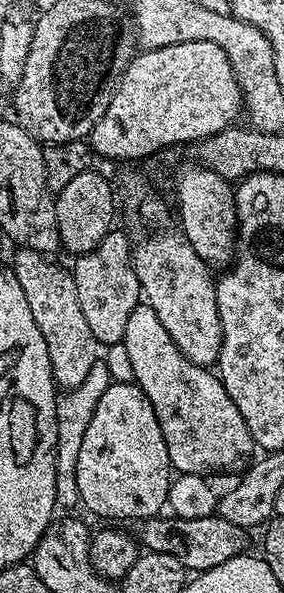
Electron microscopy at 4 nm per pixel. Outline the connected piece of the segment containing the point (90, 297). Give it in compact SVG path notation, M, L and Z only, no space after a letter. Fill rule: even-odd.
M118 227L112 228L94 250L75 256L72 261L76 295L80 295L80 308L84 310L88 331L96 335L98 344L102 347L116 345L123 340L128 318L140 303L132 241L118 229Z

